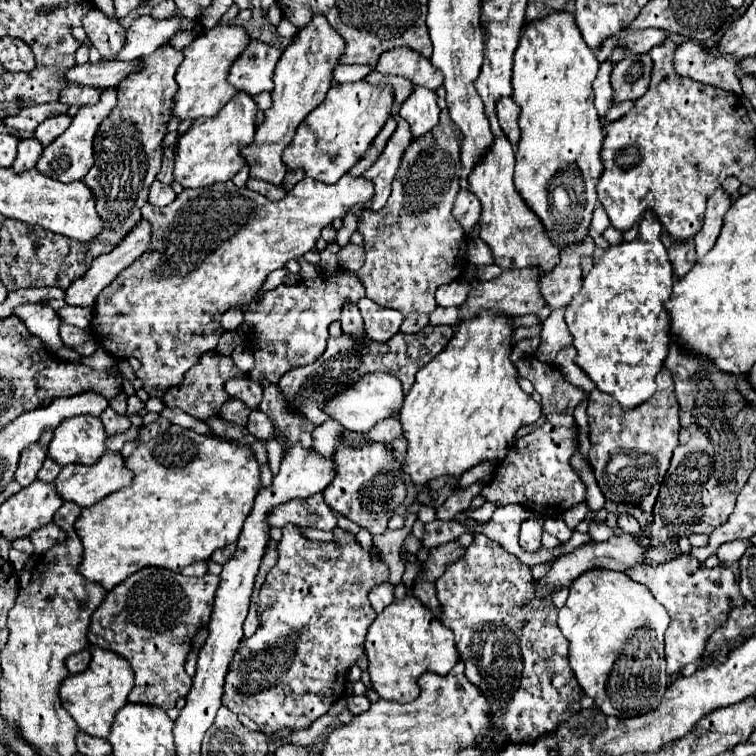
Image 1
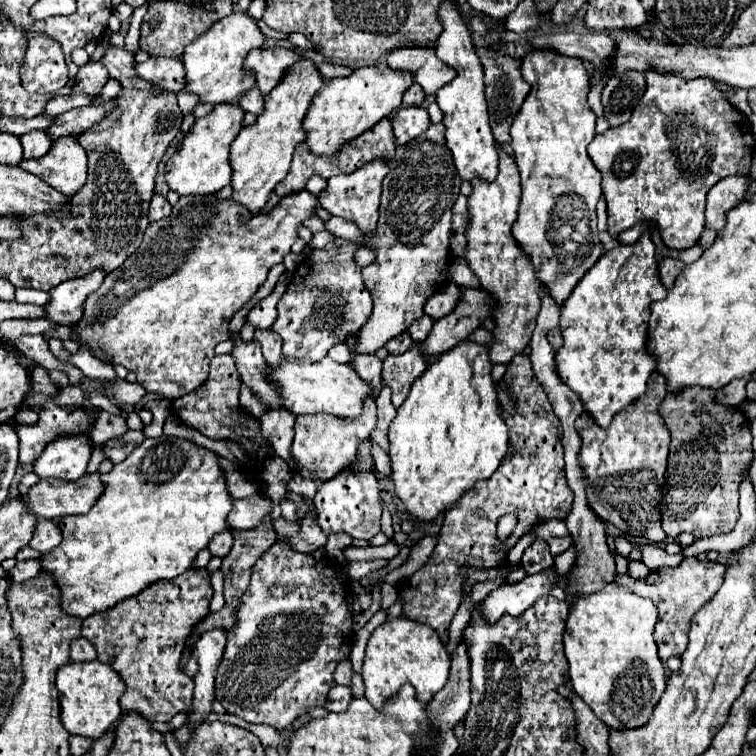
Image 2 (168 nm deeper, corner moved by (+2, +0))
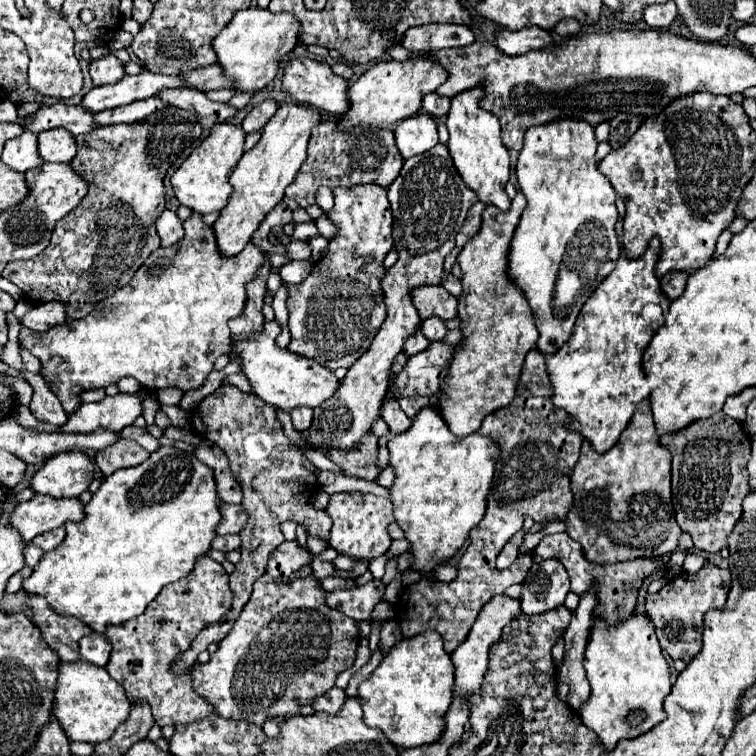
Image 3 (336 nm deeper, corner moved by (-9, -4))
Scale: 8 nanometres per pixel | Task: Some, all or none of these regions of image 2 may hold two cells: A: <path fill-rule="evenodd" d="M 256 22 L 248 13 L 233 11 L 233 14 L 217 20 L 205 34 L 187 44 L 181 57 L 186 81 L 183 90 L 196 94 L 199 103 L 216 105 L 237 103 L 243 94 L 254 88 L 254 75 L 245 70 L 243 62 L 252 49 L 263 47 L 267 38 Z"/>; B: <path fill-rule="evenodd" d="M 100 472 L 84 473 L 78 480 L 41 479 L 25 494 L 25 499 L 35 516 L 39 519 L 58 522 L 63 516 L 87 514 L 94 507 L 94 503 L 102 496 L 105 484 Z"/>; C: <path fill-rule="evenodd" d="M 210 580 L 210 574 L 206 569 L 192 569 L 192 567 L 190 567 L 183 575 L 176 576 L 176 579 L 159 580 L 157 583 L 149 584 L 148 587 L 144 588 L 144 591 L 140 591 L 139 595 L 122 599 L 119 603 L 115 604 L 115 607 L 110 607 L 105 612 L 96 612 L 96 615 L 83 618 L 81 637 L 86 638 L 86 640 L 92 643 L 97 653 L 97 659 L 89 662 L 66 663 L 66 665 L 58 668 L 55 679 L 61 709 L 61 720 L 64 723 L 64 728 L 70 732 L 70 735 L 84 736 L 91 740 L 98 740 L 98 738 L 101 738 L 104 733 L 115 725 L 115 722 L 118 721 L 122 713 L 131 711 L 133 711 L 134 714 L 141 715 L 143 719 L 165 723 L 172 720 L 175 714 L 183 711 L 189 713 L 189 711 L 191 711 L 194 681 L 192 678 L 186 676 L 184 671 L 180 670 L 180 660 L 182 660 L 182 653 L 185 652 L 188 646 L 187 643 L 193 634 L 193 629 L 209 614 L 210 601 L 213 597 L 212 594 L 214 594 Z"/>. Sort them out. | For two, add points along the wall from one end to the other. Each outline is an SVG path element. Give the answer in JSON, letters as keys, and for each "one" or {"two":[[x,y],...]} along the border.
{"A":"one","B":"one","C":{"two":[[97,659],[107,663],[123,682],[124,691],[118,700],[123,712]]}}

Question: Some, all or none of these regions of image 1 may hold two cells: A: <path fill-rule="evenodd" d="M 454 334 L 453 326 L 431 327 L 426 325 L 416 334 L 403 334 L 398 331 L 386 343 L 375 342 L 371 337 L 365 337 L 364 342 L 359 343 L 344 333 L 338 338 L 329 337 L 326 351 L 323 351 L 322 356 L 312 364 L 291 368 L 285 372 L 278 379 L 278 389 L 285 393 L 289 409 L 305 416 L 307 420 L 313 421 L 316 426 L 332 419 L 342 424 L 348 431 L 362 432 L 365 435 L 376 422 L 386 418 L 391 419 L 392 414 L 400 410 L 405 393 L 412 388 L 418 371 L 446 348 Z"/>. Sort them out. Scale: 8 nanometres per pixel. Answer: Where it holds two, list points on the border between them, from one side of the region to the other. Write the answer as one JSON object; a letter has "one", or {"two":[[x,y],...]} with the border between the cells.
{"A":{"two":[[405,392],[394,375],[382,371],[365,373],[325,402],[322,410],[329,418]]}}

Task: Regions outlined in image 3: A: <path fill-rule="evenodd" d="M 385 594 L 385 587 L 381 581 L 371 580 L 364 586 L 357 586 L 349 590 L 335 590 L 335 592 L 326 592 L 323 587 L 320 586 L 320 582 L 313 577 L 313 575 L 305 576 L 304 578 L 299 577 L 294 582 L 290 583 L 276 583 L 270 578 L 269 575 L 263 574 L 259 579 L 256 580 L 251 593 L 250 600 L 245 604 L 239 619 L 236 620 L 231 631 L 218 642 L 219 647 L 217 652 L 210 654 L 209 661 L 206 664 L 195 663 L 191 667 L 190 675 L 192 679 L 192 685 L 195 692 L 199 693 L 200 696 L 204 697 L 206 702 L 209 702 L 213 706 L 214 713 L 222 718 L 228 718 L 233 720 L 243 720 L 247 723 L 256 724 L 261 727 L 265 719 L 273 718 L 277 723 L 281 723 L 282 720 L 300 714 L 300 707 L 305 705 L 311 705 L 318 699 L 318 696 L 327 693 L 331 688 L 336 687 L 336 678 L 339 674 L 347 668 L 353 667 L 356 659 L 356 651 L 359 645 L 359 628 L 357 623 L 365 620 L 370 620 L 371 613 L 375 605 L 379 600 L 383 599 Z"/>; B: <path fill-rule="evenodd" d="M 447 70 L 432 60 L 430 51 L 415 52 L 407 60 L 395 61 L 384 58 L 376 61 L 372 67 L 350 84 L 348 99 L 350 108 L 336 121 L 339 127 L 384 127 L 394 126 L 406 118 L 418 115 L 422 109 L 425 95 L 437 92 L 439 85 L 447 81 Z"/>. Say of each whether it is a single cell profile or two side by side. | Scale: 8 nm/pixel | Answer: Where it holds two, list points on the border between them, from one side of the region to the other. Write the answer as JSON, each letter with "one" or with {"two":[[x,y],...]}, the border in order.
{"A":{"two":[[326,592],[324,602],[329,607],[342,611],[357,622]]},"B":"one"}

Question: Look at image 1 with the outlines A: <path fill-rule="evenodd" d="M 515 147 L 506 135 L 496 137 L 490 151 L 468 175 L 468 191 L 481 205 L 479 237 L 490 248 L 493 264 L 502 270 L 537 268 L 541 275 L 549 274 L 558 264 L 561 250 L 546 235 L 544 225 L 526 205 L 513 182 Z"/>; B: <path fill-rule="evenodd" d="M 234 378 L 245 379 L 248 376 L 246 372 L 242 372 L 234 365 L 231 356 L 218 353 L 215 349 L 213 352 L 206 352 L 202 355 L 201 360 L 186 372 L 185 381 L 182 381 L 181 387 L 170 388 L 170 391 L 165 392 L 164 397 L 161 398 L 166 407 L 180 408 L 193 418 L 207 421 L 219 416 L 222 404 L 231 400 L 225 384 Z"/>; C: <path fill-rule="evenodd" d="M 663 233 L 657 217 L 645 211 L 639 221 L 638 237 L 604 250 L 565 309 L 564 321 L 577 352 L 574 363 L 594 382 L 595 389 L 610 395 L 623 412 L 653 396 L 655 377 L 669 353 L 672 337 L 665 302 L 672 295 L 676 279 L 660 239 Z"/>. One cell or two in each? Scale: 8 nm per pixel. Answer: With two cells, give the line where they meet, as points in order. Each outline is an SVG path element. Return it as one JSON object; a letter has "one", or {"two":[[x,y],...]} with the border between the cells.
{"A":"one","B":"one","C":"one"}

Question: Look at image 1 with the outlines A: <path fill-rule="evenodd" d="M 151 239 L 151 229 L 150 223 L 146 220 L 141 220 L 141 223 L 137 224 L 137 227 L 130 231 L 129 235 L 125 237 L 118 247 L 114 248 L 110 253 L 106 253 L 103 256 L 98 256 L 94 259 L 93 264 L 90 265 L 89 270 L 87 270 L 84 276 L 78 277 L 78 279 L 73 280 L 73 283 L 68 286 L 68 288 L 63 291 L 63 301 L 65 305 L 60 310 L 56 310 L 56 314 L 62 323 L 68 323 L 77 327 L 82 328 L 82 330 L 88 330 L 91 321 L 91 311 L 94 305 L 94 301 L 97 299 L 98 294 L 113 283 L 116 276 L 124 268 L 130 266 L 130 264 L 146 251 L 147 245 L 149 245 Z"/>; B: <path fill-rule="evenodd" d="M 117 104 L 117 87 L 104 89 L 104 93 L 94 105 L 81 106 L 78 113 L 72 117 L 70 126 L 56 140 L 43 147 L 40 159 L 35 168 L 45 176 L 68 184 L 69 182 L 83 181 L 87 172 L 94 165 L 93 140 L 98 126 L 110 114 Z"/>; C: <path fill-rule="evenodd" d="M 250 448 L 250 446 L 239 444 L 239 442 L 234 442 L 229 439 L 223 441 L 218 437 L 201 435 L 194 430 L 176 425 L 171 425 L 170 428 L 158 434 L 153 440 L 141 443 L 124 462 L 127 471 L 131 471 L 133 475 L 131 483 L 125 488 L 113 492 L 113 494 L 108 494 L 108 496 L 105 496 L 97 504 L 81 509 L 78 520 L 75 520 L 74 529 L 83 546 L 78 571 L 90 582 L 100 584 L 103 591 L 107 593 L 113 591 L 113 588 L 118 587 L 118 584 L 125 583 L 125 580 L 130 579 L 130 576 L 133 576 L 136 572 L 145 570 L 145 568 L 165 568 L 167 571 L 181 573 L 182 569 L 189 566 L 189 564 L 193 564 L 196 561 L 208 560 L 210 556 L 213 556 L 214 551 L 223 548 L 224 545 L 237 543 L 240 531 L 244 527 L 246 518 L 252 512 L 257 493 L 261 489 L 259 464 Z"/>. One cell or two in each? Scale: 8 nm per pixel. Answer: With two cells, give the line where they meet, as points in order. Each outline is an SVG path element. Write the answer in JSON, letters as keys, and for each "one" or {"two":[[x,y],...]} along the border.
{"A":{"two":[[65,305],[89,306],[91,308]]},"B":"one","C":"one"}

